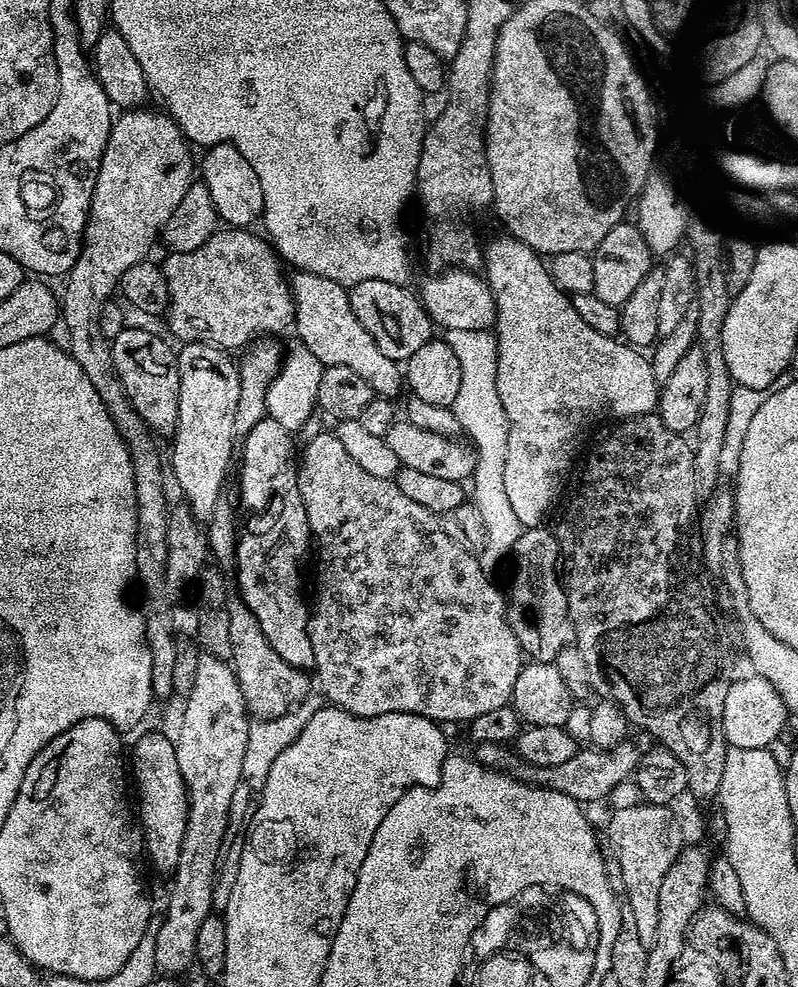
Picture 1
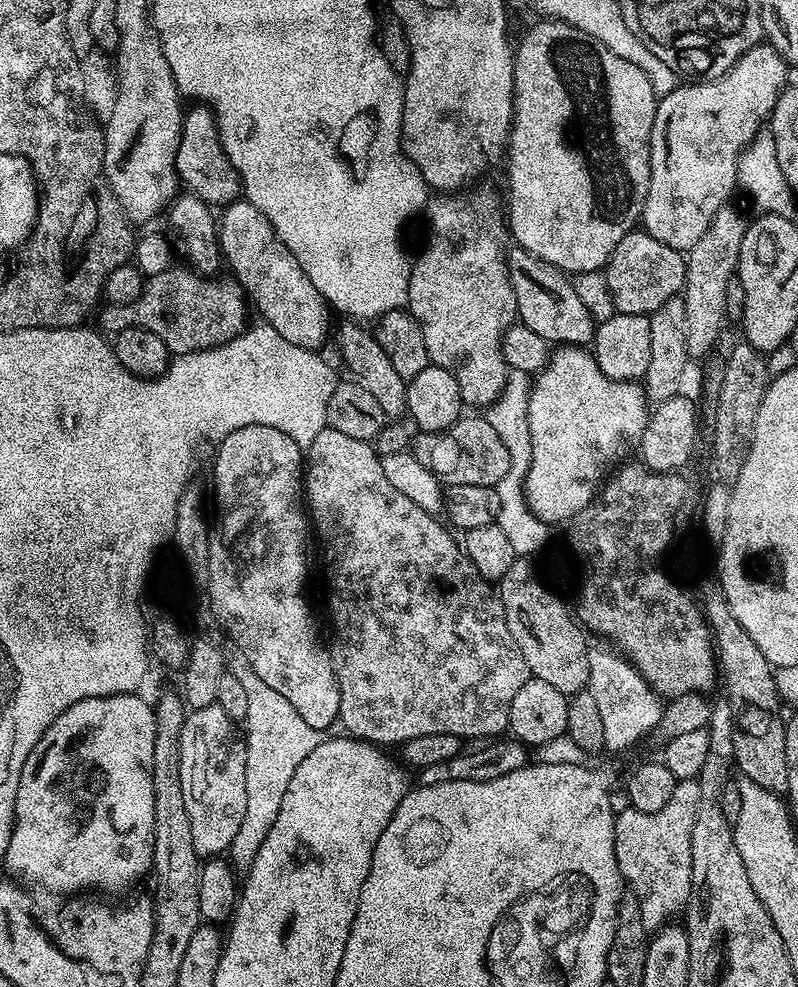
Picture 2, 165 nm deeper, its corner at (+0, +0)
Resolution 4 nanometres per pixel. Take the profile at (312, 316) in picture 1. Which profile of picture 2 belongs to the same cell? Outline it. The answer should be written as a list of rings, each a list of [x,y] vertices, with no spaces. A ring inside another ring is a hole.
[[[247,198],[233,200],[221,212],[224,213],[218,216],[218,239],[223,263],[232,267],[231,275],[243,288],[251,307],[260,311],[259,319],[278,330],[286,342],[294,342],[294,346],[323,349],[324,339],[330,336],[330,306],[314,290],[314,282],[306,278],[306,270],[298,266],[298,258],[286,250],[266,214]]]

